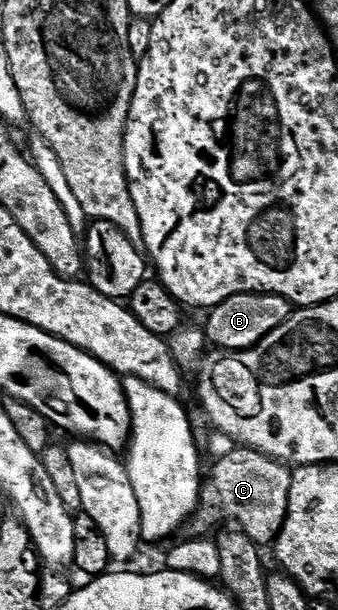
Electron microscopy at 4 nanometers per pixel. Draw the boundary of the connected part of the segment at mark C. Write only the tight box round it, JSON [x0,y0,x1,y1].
[188,445,292,545]

